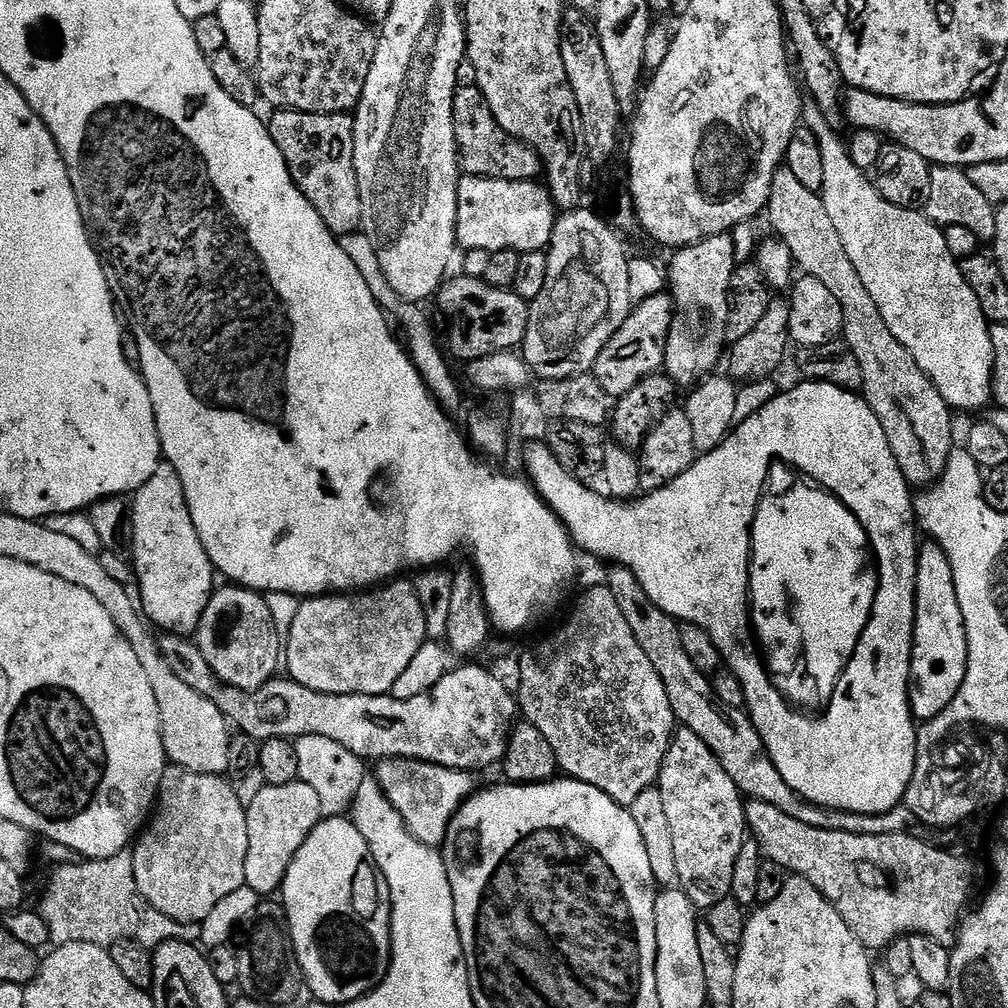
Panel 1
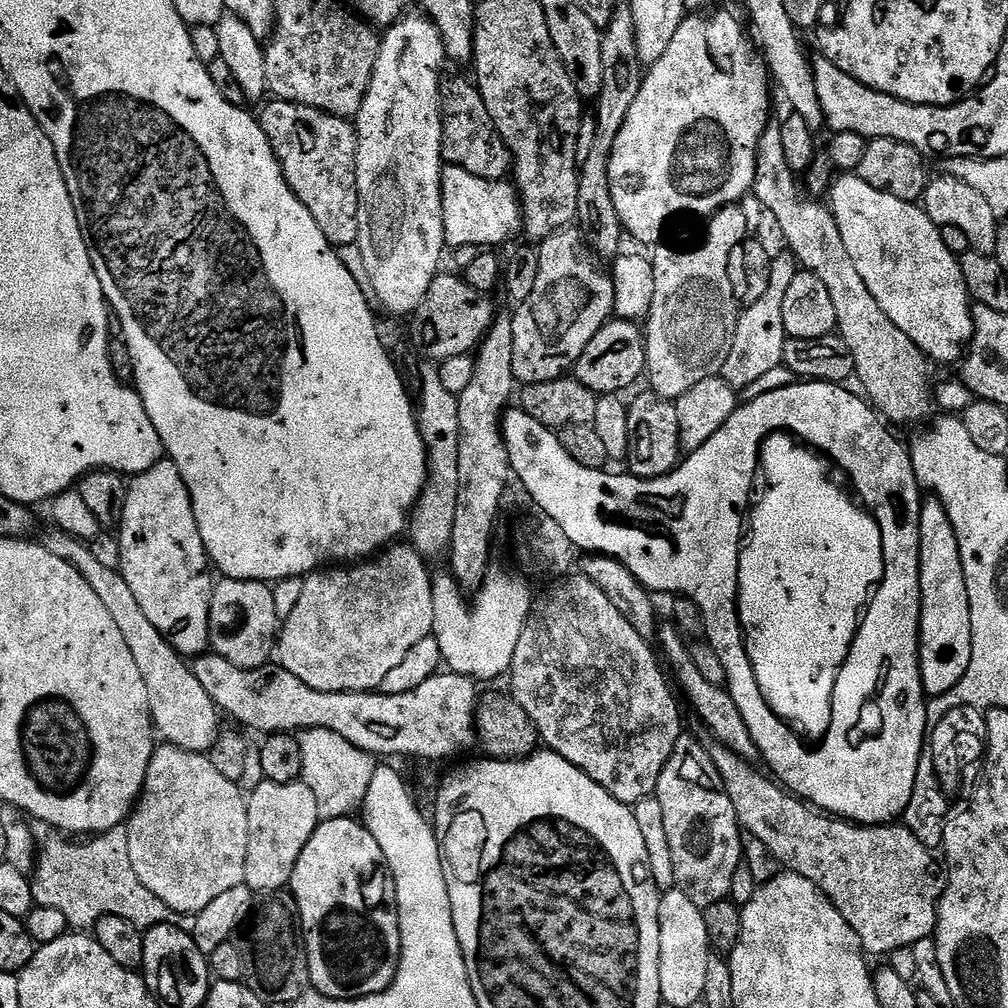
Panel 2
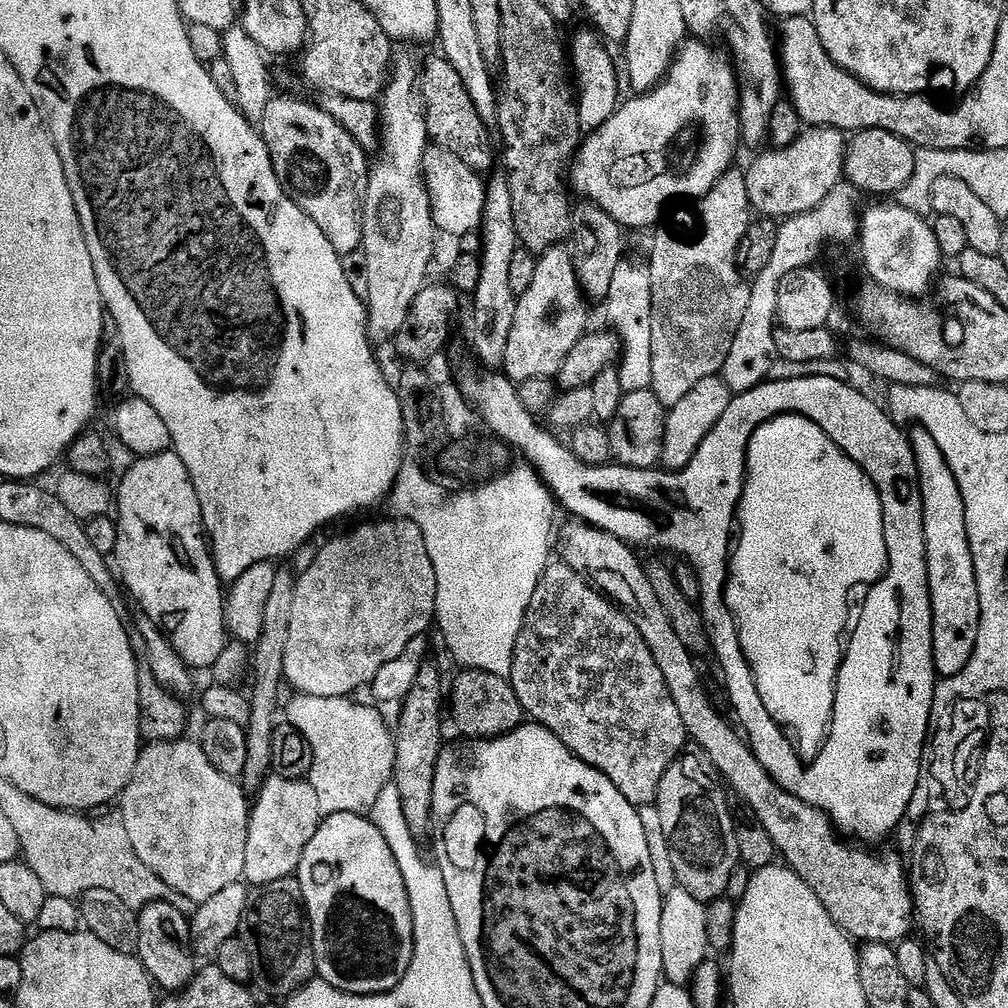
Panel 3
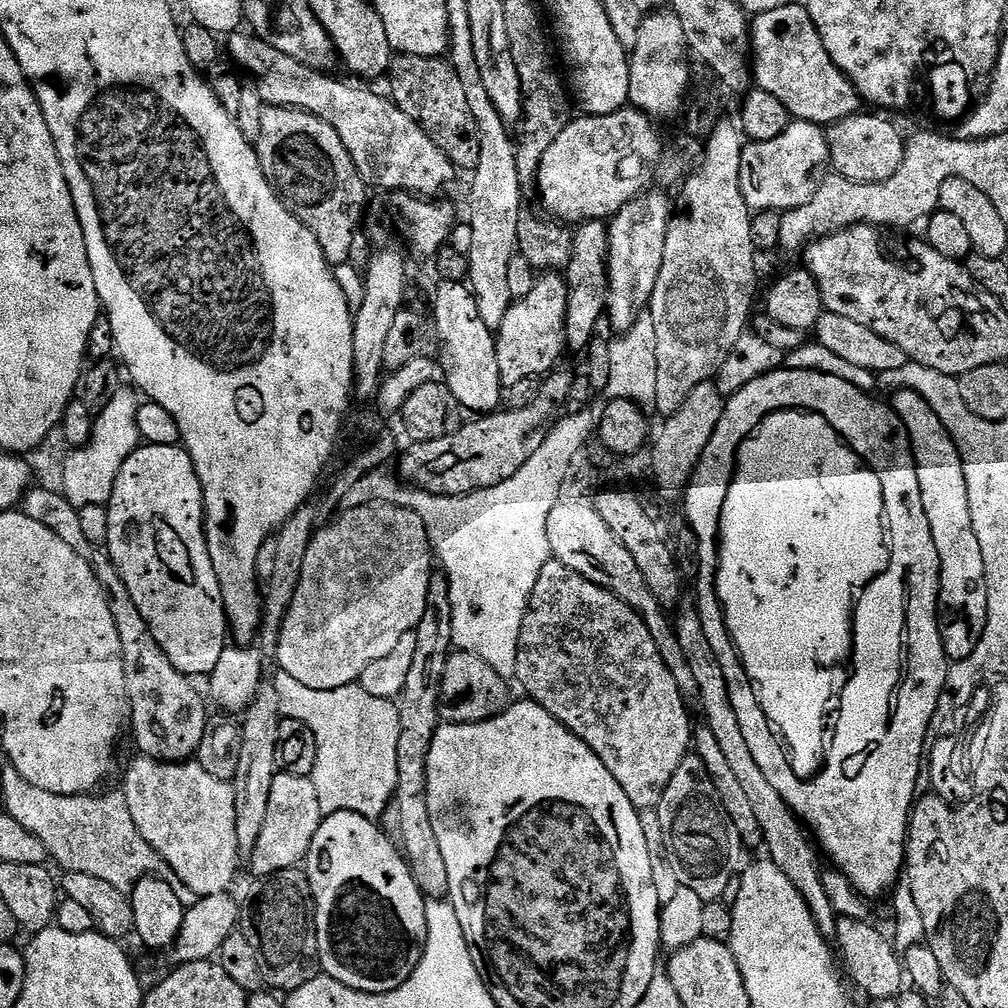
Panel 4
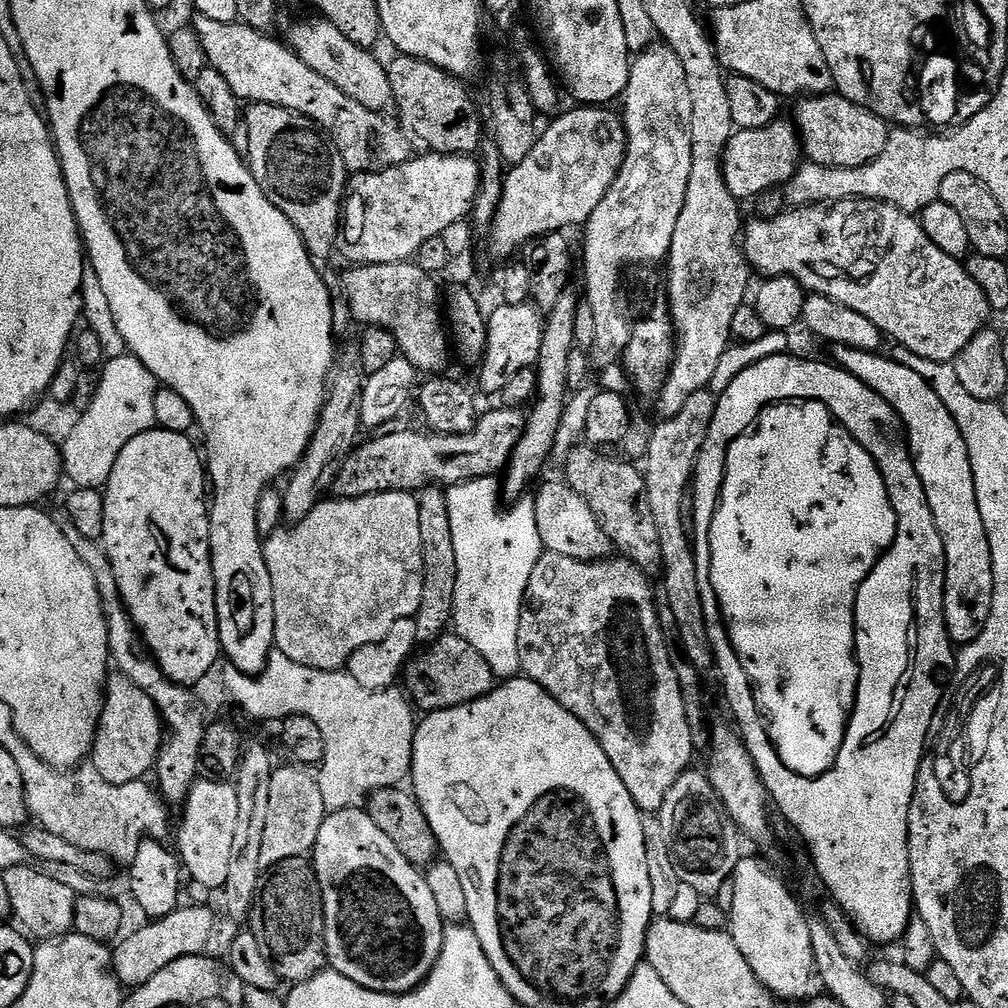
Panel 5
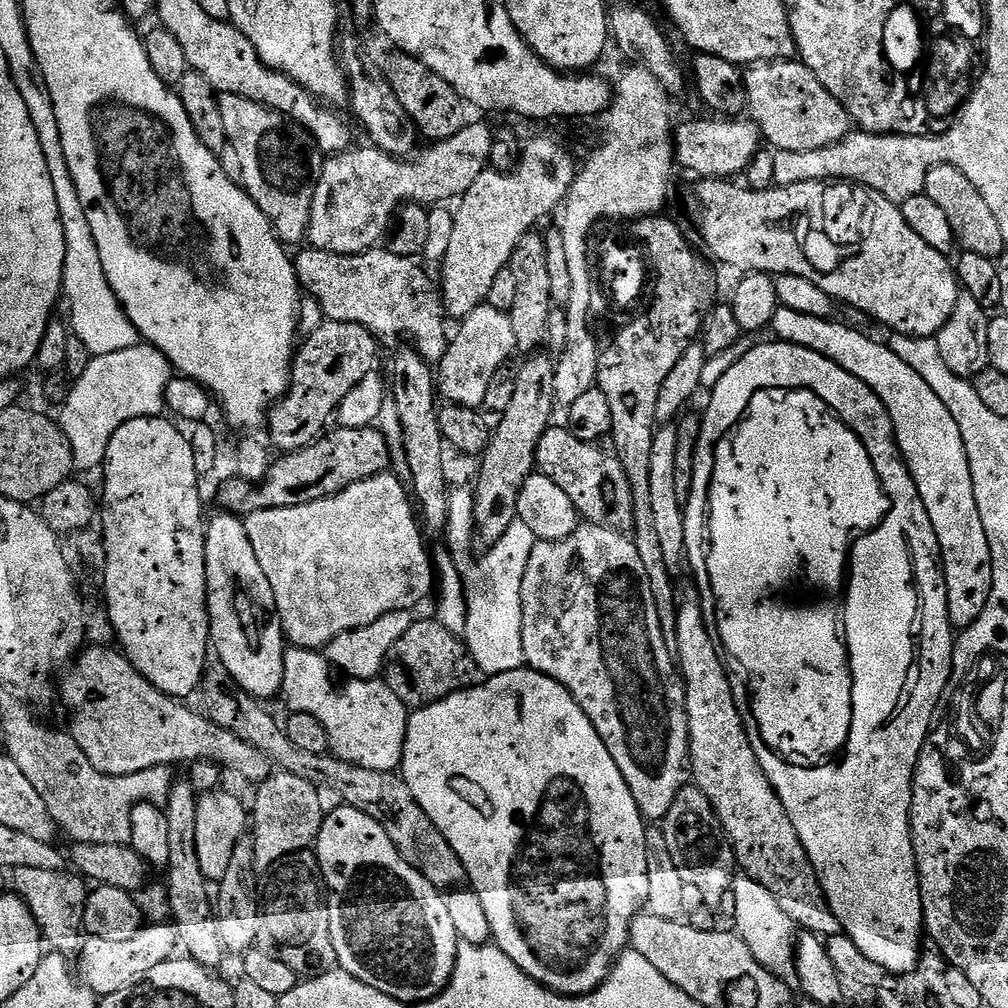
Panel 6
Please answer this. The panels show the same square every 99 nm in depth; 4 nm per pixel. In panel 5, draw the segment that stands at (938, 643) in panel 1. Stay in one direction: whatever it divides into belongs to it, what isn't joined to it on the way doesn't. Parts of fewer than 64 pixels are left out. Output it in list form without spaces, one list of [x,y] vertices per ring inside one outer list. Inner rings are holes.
[[[853,348],[835,349],[835,363],[849,372],[854,378],[861,380],[870,390],[874,390],[900,416],[908,437],[908,451],[912,454],[912,464],[916,468],[918,478],[922,482],[922,490],[926,494],[926,502],[930,506],[930,514],[934,518],[934,526],[938,526],[938,534],[942,538],[944,557],[946,558],[946,582],[944,583],[944,621],[946,630],[953,645],[963,646],[974,642],[978,634],[986,626],[986,618],[990,618],[990,606],[994,602],[994,570],[990,558],[990,542],[986,538],[986,526],[982,526],[982,513],[978,511],[978,494],[974,490],[974,470],[970,466],[970,454],[966,450],[966,442],[958,430],[958,422],[950,418],[950,410],[942,406],[942,398],[934,394],[934,390],[914,370],[902,366],[896,360],[884,354],[863,352]]]

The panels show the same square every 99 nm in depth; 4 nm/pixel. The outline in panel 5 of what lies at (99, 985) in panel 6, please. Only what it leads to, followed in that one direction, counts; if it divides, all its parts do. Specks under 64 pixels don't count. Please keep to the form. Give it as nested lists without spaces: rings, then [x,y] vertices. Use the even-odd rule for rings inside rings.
[[[181,906],[169,916],[148,922],[145,928],[130,933],[128,937],[125,935],[112,952],[112,971],[125,989],[139,988],[140,985],[150,982],[150,978],[154,978],[158,970],[166,970],[170,962],[178,962],[178,958],[201,955],[207,949],[204,947],[211,942],[215,928],[216,920],[210,909]]]

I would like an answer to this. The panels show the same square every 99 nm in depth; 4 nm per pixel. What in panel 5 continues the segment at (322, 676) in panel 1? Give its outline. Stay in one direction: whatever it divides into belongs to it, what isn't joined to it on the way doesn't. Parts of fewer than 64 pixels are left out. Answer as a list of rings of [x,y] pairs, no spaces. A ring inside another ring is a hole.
[[[383,492],[370,494],[362,498],[345,500],[343,498],[325,499],[317,504],[315,510],[305,520],[295,525],[293,532],[276,532],[263,541],[264,564],[274,586],[274,638],[275,651],[286,654],[290,662],[298,662],[307,668],[323,672],[338,672],[347,665],[355,652],[362,646],[370,646],[374,642],[382,642],[386,634],[390,634],[396,622],[415,617],[418,606],[422,602],[422,533],[418,527],[418,499],[411,492]]]

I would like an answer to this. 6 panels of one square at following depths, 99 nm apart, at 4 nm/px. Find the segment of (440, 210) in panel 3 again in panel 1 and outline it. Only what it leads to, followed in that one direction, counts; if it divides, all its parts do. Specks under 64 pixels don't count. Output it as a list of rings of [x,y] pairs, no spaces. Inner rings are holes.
[[[464,176],[458,186],[456,242],[461,249],[491,254],[498,250],[518,253],[547,249],[558,219],[547,187],[536,180],[506,182]]]

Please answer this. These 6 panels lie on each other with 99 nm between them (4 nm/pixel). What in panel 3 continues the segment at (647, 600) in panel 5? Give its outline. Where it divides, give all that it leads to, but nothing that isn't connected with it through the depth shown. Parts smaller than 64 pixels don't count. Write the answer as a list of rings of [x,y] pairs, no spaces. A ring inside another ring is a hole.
[[[563,562],[549,563],[547,570],[542,574],[538,586],[534,590],[534,598],[530,598],[530,606],[526,610],[526,618],[522,622],[522,630],[518,634],[518,642],[514,646],[514,662],[511,674],[512,689],[518,694],[518,702],[522,702],[525,713],[535,723],[550,729],[568,749],[582,762],[602,773],[637,809],[655,805],[658,786],[666,774],[666,770],[681,752],[685,751],[689,743],[686,726],[682,726],[682,718],[678,709],[674,707],[674,698],[670,698],[670,690],[666,690],[666,682],[662,678],[662,670],[658,670],[658,662],[654,662],[654,654],[650,654],[650,646],[642,642],[642,634],[638,634],[638,626],[630,622],[625,612],[620,611],[607,596],[601,594],[585,577],[575,572],[569,564]]]

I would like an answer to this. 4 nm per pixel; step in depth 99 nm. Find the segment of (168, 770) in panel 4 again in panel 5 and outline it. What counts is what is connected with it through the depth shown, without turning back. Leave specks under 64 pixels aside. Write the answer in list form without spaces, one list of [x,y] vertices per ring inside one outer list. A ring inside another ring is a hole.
[[[198,779],[188,800],[182,805],[184,817],[176,832],[178,859],[204,888],[223,889],[229,873],[230,850],[233,848],[234,829],[238,817],[238,794],[231,783]],[[180,847],[180,848],[179,848]]]

